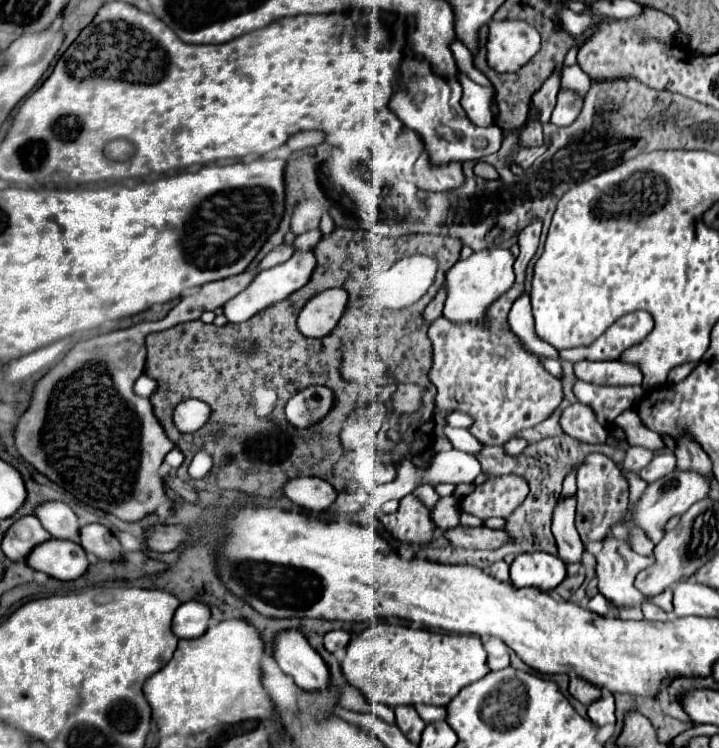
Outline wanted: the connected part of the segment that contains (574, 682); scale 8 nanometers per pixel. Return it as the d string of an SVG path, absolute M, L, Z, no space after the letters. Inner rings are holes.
M571 677L571 683L569 683L569 693L579 699L583 705L591 705L593 701L597 701L601 697L601 689L581 677Z

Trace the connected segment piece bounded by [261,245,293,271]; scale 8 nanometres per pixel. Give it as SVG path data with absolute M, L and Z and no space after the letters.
M279 245L279 247L275 247L275 249L261 261L261 271L263 271L263 269L269 269L269 267L275 267L277 263L287 261L291 255L293 255L293 245Z

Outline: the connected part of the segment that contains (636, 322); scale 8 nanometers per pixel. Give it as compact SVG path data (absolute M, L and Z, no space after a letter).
M635 311L623 315L603 337L599 337L589 347L565 349L559 352L559 357L572 363L584 359L590 361L615 361L621 353L633 345L639 345L653 329L653 317L647 311Z

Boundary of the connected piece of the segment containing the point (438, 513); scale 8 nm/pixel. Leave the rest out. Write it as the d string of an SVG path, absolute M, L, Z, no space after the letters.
M443 497L437 507L431 511L433 515L433 521L437 525L437 531L443 531L443 529L449 529L451 525L457 525L459 523L459 517L461 517L461 503L457 497Z

